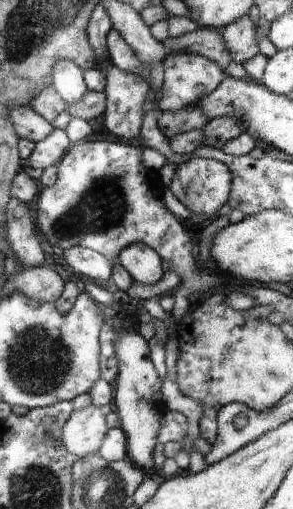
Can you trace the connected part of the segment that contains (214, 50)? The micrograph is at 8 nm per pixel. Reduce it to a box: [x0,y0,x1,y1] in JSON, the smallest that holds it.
[163,28,232,70]

